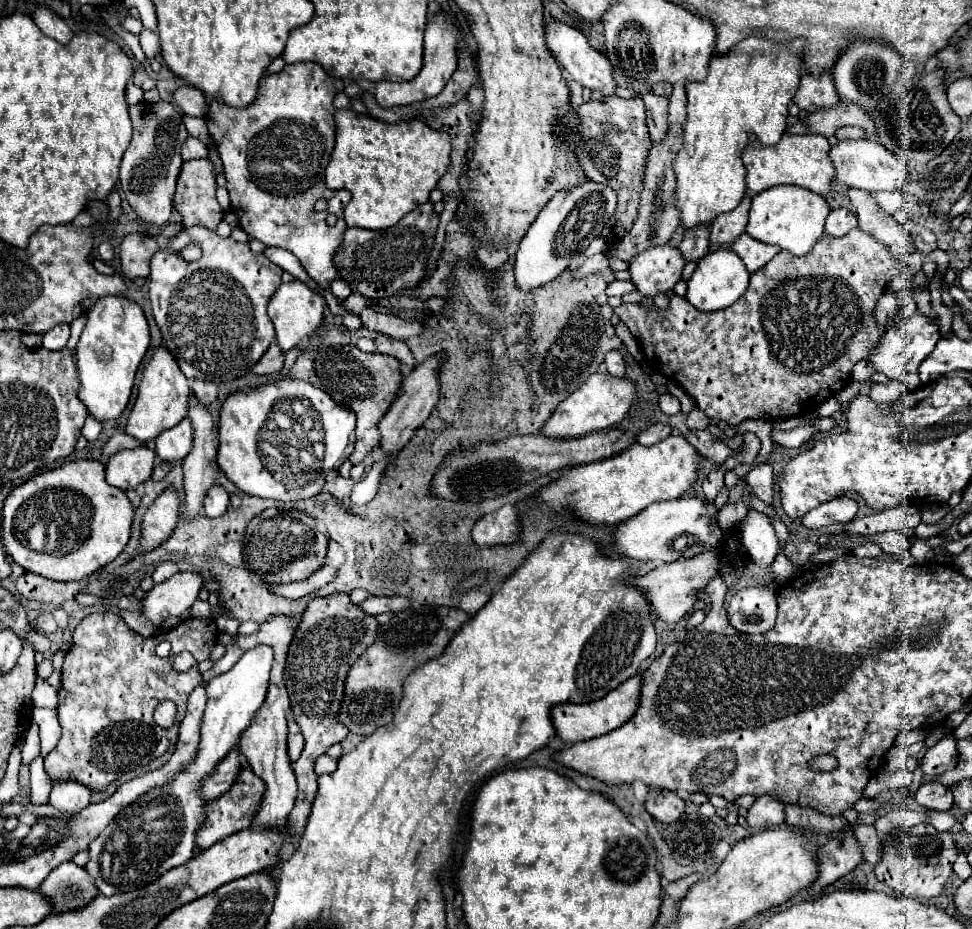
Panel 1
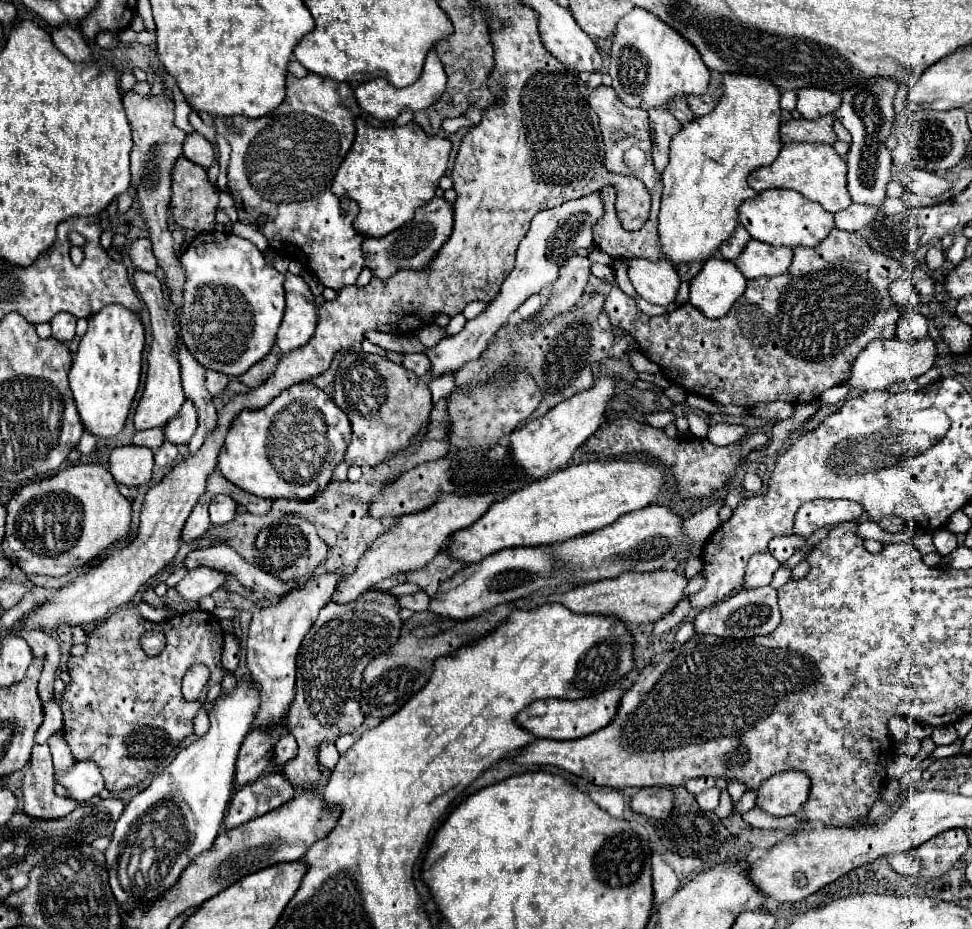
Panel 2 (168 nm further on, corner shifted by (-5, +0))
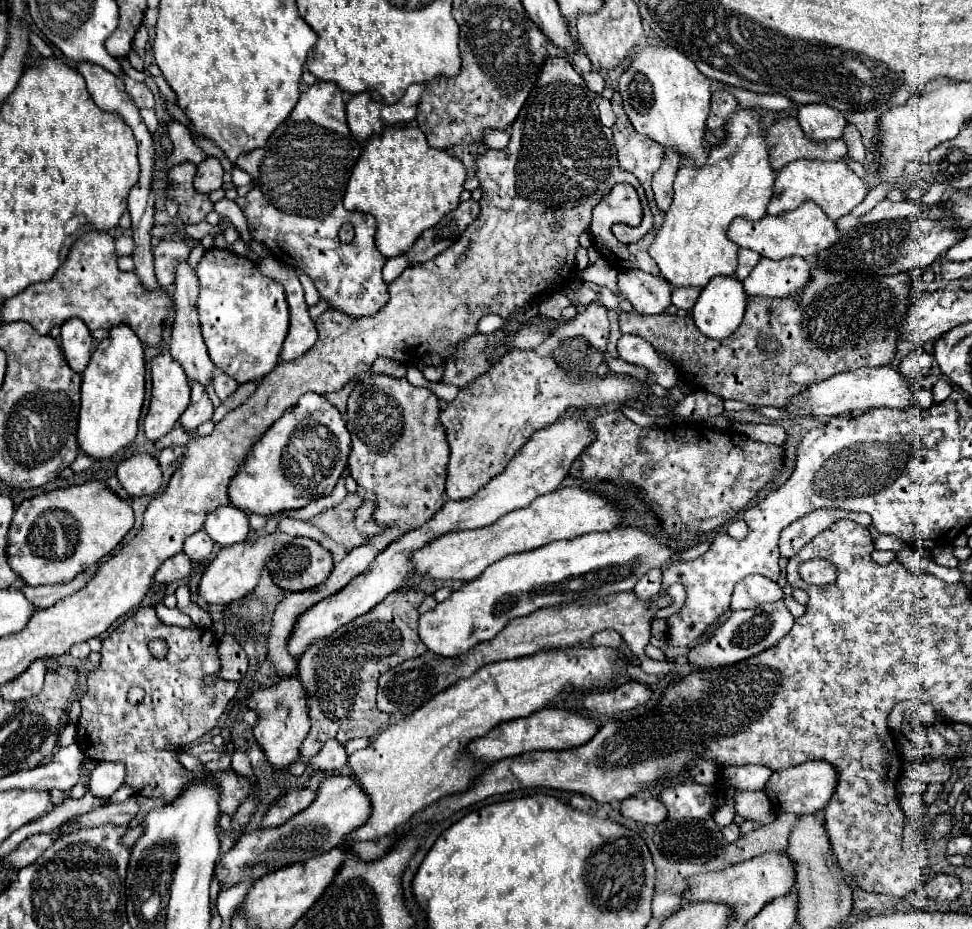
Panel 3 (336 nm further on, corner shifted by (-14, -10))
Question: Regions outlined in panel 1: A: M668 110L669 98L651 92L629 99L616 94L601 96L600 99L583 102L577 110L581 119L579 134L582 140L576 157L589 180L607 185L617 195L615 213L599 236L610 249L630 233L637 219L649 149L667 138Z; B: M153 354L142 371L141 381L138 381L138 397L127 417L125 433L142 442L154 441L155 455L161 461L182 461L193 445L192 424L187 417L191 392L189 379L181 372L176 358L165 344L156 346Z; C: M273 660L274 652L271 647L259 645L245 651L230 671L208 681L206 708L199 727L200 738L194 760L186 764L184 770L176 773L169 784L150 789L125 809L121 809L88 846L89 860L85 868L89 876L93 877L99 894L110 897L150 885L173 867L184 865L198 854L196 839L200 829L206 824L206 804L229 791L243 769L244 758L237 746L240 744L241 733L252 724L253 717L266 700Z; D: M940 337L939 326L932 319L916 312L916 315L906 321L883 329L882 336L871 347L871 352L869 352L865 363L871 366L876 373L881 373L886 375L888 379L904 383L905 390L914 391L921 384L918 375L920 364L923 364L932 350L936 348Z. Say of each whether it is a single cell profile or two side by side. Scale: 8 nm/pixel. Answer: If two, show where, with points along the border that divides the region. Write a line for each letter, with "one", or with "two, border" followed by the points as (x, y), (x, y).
A: two, border (641, 96), (640, 98), (645, 107), (645, 125), (649, 139), (653, 143)
B: two, border (186, 417), (177, 424), (162, 431), (154, 440)
C: two, border (236, 749), (233, 749), (215, 767), (211, 775), (203, 781), (200, 793), (208, 800)
D: one

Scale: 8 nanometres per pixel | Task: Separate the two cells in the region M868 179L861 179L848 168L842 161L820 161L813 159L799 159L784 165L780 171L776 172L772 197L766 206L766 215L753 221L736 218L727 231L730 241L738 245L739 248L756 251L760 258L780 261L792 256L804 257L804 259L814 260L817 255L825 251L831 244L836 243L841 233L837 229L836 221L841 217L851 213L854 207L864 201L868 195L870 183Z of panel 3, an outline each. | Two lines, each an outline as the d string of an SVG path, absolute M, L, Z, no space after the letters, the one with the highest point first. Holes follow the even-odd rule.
M799 159L784 165L776 172L772 197L766 206L766 214L781 215L794 210L806 202L813 202L822 208L828 218L838 221L841 217L851 213L854 207L864 201L868 195L870 183L868 179L861 179L842 161L820 161L813 159Z
M806 202L794 210L781 213L781 215L766 214L759 221L751 222L747 219L736 218L728 228L727 237L739 248L756 251L760 258L780 261L780 259L799 256L814 260L818 254L838 241L841 233L836 226L835 221L828 218L816 203Z

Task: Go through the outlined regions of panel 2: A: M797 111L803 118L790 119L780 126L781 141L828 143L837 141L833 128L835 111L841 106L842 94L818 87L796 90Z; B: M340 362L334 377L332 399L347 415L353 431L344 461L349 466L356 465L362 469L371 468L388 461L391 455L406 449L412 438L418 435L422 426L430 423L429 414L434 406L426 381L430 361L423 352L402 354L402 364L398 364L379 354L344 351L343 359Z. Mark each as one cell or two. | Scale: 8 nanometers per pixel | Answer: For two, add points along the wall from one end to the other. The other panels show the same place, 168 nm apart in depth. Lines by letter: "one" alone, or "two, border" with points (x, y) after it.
A: two, border (833, 114), (825, 114), (813, 119), (803, 118)
B: two, border (401, 364), (409, 371), (425, 379)

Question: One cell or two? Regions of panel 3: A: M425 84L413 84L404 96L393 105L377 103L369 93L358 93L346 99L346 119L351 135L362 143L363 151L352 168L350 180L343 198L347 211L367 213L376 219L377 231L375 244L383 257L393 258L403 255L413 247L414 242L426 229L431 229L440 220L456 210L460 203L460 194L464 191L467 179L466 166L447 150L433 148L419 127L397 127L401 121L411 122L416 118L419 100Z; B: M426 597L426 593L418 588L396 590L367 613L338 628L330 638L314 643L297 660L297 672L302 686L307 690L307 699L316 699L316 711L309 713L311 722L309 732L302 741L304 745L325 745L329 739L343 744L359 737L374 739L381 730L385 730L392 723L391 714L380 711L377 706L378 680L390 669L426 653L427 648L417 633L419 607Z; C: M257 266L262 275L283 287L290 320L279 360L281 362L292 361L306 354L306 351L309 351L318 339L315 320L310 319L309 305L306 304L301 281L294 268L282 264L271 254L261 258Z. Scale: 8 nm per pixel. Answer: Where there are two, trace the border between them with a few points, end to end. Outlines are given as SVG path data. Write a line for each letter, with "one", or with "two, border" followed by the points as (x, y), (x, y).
A: two, border (396, 126), (387, 125), (380, 131), (373, 133), (362, 143)
B: one
C: one

